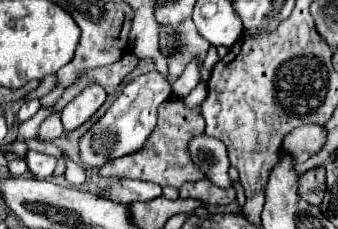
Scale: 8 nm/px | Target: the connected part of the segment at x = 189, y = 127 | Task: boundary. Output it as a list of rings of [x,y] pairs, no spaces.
[[[168,98],[158,106],[158,124],[154,132],[150,134],[150,140],[130,156],[122,156],[118,160],[110,160],[110,164],[104,164],[100,174],[112,176],[112,178],[134,178],[134,180],[146,180],[156,182],[160,186],[174,186],[180,188],[184,182],[194,182],[206,178],[204,172],[192,162],[190,158],[190,140],[194,136],[204,134],[204,118],[200,114],[200,106],[188,108],[182,98]]]

